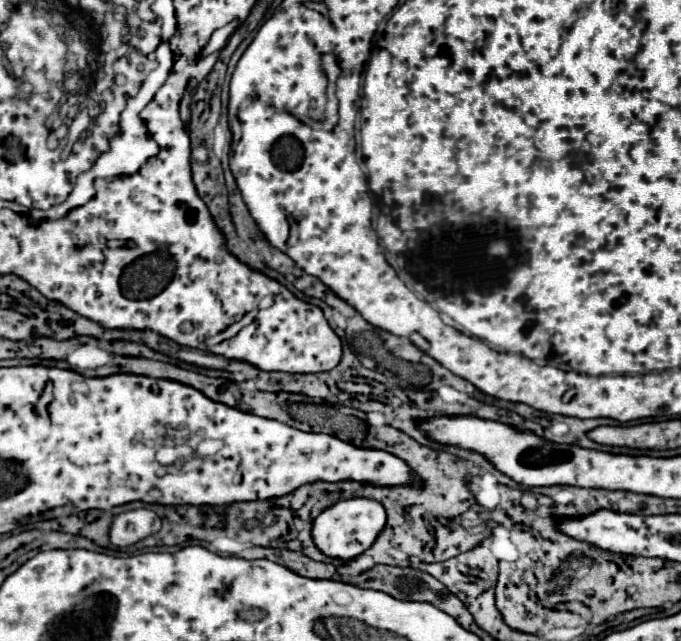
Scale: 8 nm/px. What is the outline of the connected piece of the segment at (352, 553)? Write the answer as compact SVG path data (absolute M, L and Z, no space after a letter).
M350 498L324 508L324 512L316 516L316 520L312 522L312 538L316 548L320 548L326 556L350 560L360 556L364 550L368 550L374 544L384 524L386 524L386 512L380 502L366 500L366 498Z

